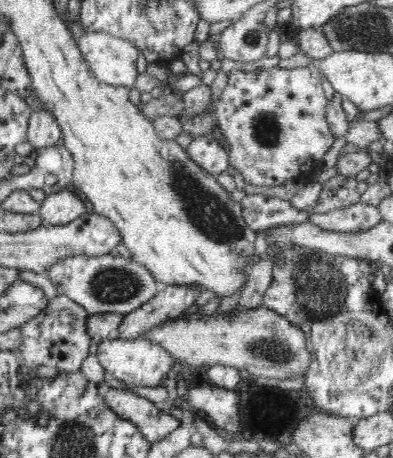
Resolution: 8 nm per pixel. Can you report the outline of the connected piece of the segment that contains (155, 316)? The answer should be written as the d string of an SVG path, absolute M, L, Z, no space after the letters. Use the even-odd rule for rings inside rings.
M164 285L143 306L124 315L115 336L137 339L145 331L181 316L201 296L199 285Z

